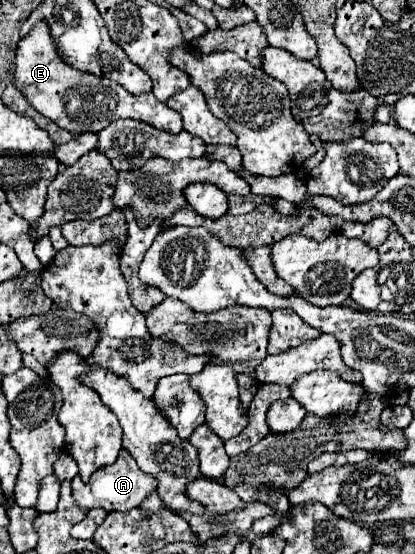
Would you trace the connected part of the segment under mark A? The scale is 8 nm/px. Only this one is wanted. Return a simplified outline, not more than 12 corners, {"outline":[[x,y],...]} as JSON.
{"outline":[[127,449],[87,483],[73,479],[83,509],[125,513],[157,489]]}

